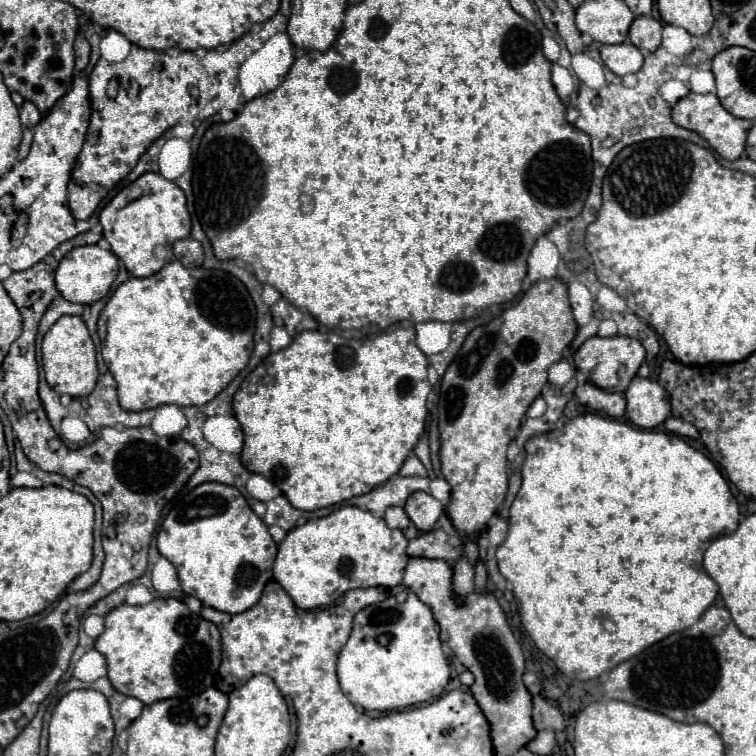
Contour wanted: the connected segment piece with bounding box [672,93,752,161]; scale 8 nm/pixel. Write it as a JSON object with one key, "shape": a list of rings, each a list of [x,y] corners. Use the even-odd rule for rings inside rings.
{"shape":[[[688,93],[686,97],[682,97],[674,107],[672,107],[672,119],[676,125],[684,127],[684,129],[690,129],[690,131],[696,131],[698,135],[702,135],[710,145],[712,149],[728,159],[728,161],[734,161],[742,155],[744,151],[744,145],[746,145],[746,133],[748,129],[752,127],[752,121],[748,119],[740,119],[740,117],[734,117],[730,115],[718,101],[716,95],[708,93],[708,95],[696,95],[696,93]]]}

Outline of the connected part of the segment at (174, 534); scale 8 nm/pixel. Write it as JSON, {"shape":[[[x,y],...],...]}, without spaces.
{"shape":[[[202,483],[184,495],[162,521],[156,545],[160,555],[164,555],[176,567],[184,593],[224,613],[242,613],[260,599],[264,585],[272,579],[272,565],[278,549],[274,547],[268,527],[260,517],[256,517],[242,493],[224,483]]]}

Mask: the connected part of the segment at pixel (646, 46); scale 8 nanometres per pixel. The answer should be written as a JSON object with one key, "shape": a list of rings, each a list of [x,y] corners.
{"shape":[[[640,15],[632,21],[628,39],[642,51],[656,51],[662,39],[662,25],[650,15]]]}

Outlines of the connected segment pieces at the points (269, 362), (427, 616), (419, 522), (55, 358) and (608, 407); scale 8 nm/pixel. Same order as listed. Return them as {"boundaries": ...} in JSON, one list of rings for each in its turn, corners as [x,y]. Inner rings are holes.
{"boundaries":[[[[416,325],[402,329],[396,327],[383,331],[367,339],[344,339],[334,333],[320,333],[320,331],[302,331],[294,337],[294,341],[276,353],[270,353],[258,369],[254,369],[240,385],[240,389],[234,393],[234,417],[240,421],[244,429],[244,449],[240,453],[240,459],[244,467],[250,473],[260,473],[268,481],[272,481],[280,491],[286,495],[286,499],[302,511],[314,511],[322,507],[330,507],[336,503],[342,503],[354,495],[362,495],[372,491],[374,487],[382,485],[390,475],[398,473],[406,455],[414,449],[418,443],[418,437],[424,433],[424,423],[426,423],[426,397],[432,389],[430,381],[426,379],[426,367],[428,359],[426,355],[416,347]],[[264,375],[270,375],[274,381],[264,383]]],[[[398,585],[390,591],[390,597],[382,603],[362,609],[354,617],[354,627],[350,639],[340,651],[338,657],[338,679],[344,695],[360,709],[366,711],[388,712],[416,705],[430,703],[438,699],[450,679],[450,669],[442,653],[442,643],[438,631],[434,629],[434,617],[428,605],[424,605],[414,591],[404,585]]],[[[414,491],[404,505],[404,511],[420,531],[430,531],[444,511],[444,505],[424,491]]],[[[64,315],[58,319],[42,341],[42,367],[50,387],[60,395],[82,397],[90,395],[98,381],[98,365],[96,365],[96,349],[84,321],[74,315]]],[[[582,383],[576,387],[574,397],[582,403],[584,407],[590,407],[596,412],[600,412],[608,417],[622,417],[626,411],[626,399],[620,393],[610,393],[602,391],[600,387],[594,387],[592,383]]]]}

